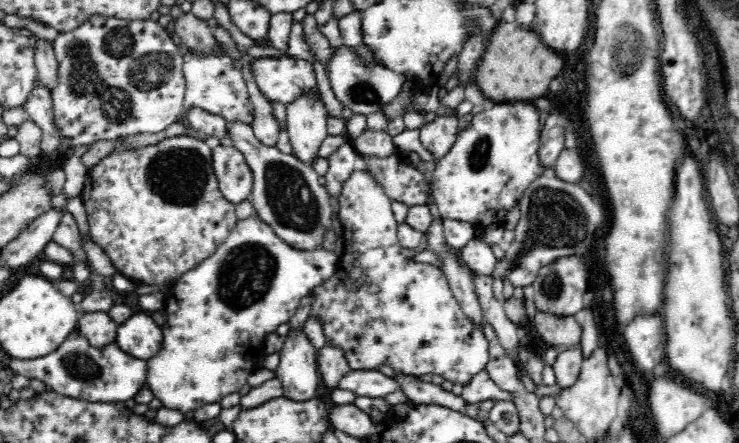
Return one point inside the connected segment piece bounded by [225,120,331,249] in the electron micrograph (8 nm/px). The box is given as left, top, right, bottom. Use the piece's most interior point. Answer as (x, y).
(288, 194)

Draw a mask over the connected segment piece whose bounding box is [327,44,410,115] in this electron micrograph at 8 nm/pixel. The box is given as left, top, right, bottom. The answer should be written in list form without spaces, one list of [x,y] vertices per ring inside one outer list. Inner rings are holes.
[[[344,44],[327,68],[331,87],[344,107],[348,107],[356,114],[370,114],[370,112],[382,112],[391,105],[404,92],[404,84],[409,80],[408,72],[400,72],[389,69],[382,64],[366,64],[356,56],[350,48]]]

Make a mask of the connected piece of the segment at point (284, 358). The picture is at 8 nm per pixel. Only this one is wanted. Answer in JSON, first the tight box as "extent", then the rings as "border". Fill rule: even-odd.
{"extent":[274,330,321,403],"border":[[[302,330],[287,336],[274,370],[275,377],[282,382],[282,398],[294,403],[313,403],[318,398],[321,380],[316,352]]]}

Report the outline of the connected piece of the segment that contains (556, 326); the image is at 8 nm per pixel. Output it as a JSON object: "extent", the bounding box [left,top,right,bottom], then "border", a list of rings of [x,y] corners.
{"extent":[534,305,582,345],"border":[[[536,305],[534,327],[540,337],[550,345],[570,345],[581,340],[582,327],[574,315],[562,315]]]}

